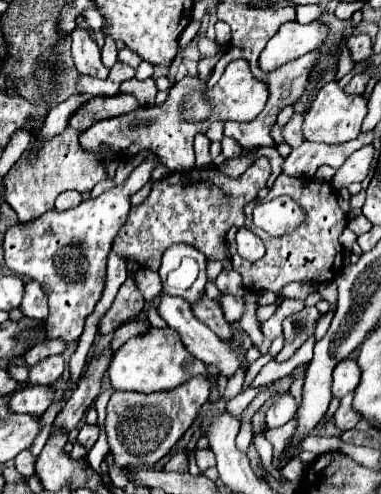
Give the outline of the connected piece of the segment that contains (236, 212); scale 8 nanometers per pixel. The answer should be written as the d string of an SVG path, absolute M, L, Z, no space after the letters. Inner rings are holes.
M261 156L249 170L245 170L237 178L223 176L219 168L193 168L187 172L169 172L161 180L151 180L151 192L139 206L131 206L131 212L127 216L127 222L119 230L113 252L123 260L133 260L141 268L159 270L163 252L175 244L185 242L201 250L207 260L227 262L227 246L225 246L225 234L231 226L243 226L245 212L243 208L257 198L257 192L265 188L269 176L271 176L271 164L269 158Z

